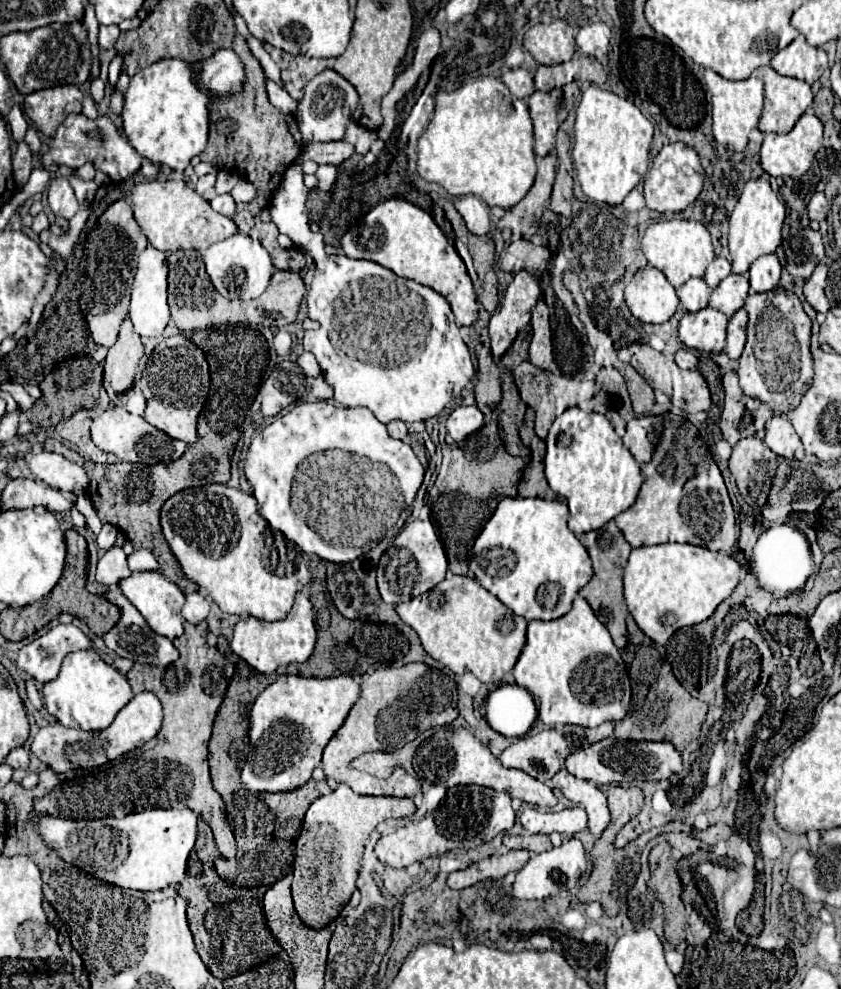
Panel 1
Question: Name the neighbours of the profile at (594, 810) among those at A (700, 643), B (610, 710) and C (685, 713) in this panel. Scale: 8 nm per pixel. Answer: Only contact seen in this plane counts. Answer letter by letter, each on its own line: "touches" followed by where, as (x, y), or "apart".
A: apart
B: apart
C: apart

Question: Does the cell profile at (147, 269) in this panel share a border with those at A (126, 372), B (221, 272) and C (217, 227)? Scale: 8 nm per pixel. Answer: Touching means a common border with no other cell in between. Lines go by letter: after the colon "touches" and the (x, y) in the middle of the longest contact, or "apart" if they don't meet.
A: touches (134, 328)
B: apart
C: touches (156, 248)

